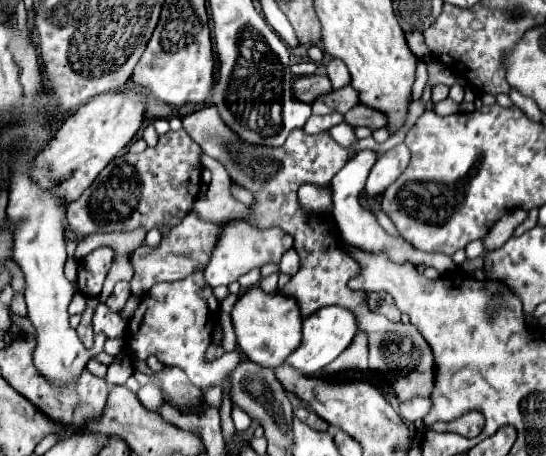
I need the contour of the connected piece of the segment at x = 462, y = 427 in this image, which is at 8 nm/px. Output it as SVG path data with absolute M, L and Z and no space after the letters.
M473 410L455 422L435 422L435 424L431 424L431 428L437 432L455 432L465 438L475 438L483 430L483 424L485 424L483 414Z

